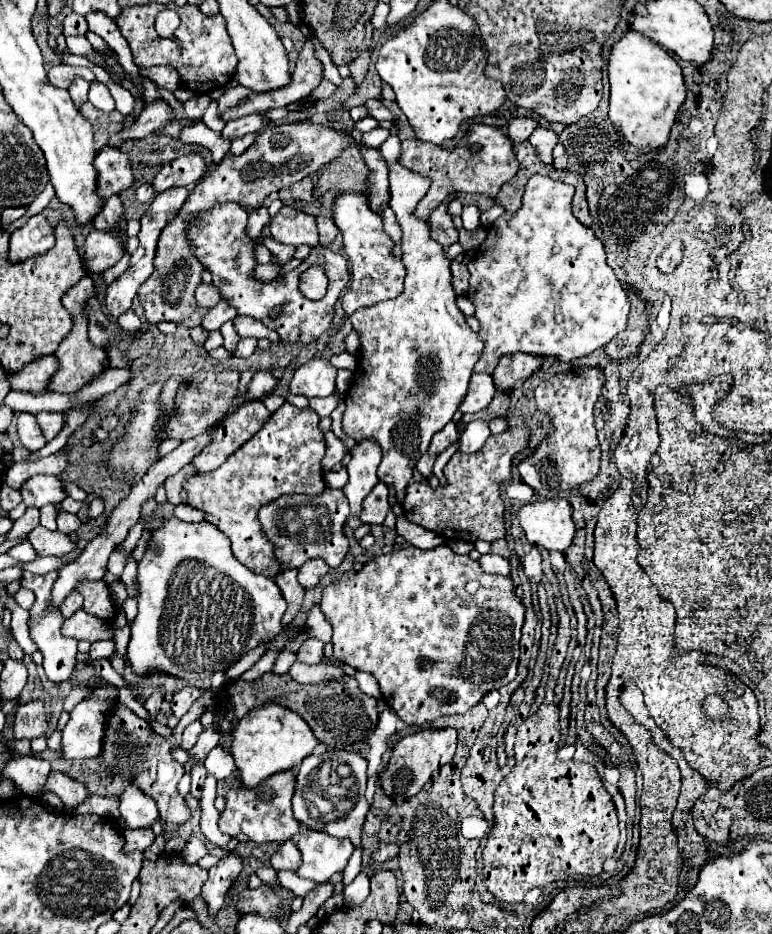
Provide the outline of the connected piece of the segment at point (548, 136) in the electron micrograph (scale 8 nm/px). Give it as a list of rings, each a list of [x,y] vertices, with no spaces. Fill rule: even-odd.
[[[538,127],[532,135],[530,135],[530,145],[536,149],[538,157],[544,161],[544,163],[552,163],[554,157],[552,157],[552,149],[556,147],[558,143],[558,133],[550,131],[550,129],[542,129]]]

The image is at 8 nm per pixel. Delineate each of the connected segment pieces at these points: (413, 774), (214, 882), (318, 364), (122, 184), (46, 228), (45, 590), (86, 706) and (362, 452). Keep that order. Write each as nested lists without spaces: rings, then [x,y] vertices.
[[[420,729],[412,735],[400,737],[392,747],[392,757],[388,763],[388,771],[380,777],[382,789],[392,799],[408,799],[422,791],[426,781],[432,777],[436,769],[450,763],[456,751],[456,731],[454,729]]]
[[[226,855],[218,861],[216,867],[212,867],[208,873],[208,881],[202,887],[202,897],[208,903],[208,913],[216,915],[220,911],[220,907],[224,905],[226,893],[232,887],[232,883],[236,881],[236,877],[242,871],[242,857],[240,855]]]
[[[310,359],[300,365],[290,381],[290,391],[312,397],[328,397],[336,391],[338,369],[326,359]]]
[[[104,147],[96,155],[96,171],[98,171],[98,193],[102,199],[120,195],[134,183],[132,175],[132,163],[126,153],[118,149],[108,149]]]
[[[42,213],[32,215],[20,229],[16,229],[10,237],[10,261],[24,261],[32,255],[42,255],[52,249],[56,243],[54,229],[48,225]]]
[[[53,570],[46,575],[32,575],[32,573],[24,573],[22,575],[22,587],[30,589],[34,595],[36,595],[36,601],[30,609],[30,619],[28,619],[28,625],[30,625],[30,637],[32,641],[38,645],[42,657],[44,657],[44,671],[48,675],[50,681],[54,683],[60,683],[64,679],[68,679],[74,671],[74,665],[76,665],[76,639],[68,639],[60,633],[60,625],[64,623],[64,617],[62,613],[58,611],[58,608],[54,608],[52,605],[52,586],[58,577],[58,571]]]
[[[98,685],[70,711],[70,721],[62,731],[62,751],[66,759],[90,759],[100,755],[102,739],[106,733],[104,725],[108,725],[108,717],[112,715],[116,703],[118,703],[116,685]]]
[[[372,439],[358,441],[350,453],[352,453],[352,459],[346,465],[350,479],[344,487],[344,495],[350,501],[352,515],[360,515],[360,505],[364,497],[370,493],[372,485],[378,483],[376,469],[380,465],[382,453],[380,453],[380,445]]]

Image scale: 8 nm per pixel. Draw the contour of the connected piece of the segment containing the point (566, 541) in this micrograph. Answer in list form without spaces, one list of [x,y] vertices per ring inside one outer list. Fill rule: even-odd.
[[[544,499],[538,503],[528,503],[520,509],[518,519],[528,543],[544,547],[546,551],[564,553],[576,533],[572,507],[566,499]]]

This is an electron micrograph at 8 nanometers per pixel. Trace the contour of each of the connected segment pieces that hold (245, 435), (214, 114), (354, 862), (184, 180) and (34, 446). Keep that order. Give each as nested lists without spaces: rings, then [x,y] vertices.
[[[262,401],[244,403],[236,415],[226,417],[216,427],[216,439],[196,461],[192,461],[198,467],[198,473],[208,473],[218,469],[234,451],[238,451],[248,439],[252,439],[260,427],[268,421],[270,411],[264,407]]]
[[[211,100],[202,120],[210,129],[217,132],[221,131],[226,125],[226,122],[218,114],[218,103],[215,100]]]
[[[355,848],[352,856],[350,857],[347,866],[345,867],[343,873],[342,882],[344,885],[350,884],[354,878],[362,870],[362,850]]]
[[[188,153],[188,155],[182,155],[180,159],[176,159],[176,161],[166,163],[158,171],[152,187],[158,193],[162,193],[162,191],[166,191],[170,187],[196,185],[200,181],[200,177],[204,175],[204,171],[206,171],[204,159],[198,153]]]
[[[20,413],[20,417],[18,417],[18,435],[20,435],[22,445],[30,453],[40,451],[46,445],[44,435],[40,433],[40,427],[36,423],[36,417],[30,415],[30,413]]]

